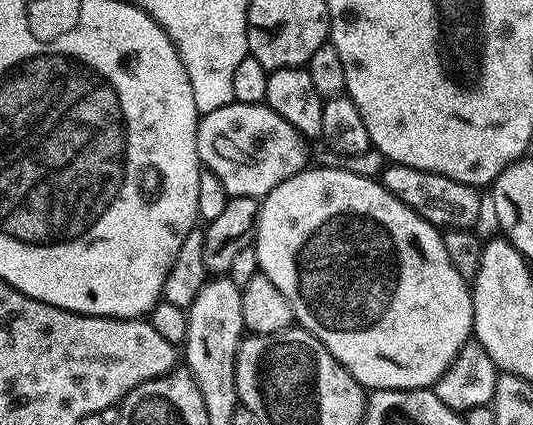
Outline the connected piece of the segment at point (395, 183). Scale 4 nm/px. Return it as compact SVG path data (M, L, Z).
M391 163L383 169L381 182L385 190L393 193L393 197L397 197L405 205L409 205L409 209L413 209L415 214L421 216L425 221L432 223L434 227L440 229L471 229L476 226L474 223L479 219L480 192L476 188L465 185L461 181L453 181L444 175L429 173L421 169L413 169L409 165Z

